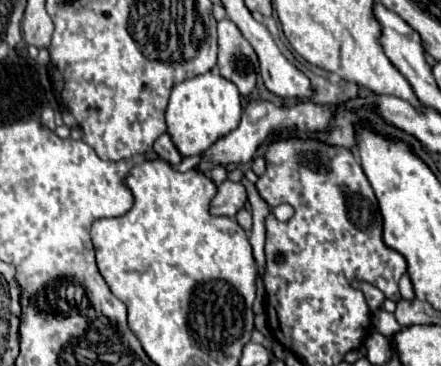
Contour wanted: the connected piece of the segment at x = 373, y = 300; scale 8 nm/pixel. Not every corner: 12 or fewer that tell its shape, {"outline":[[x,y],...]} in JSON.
{"outline":[[352,283],[366,297],[372,311],[382,307],[384,293],[370,283]]}

